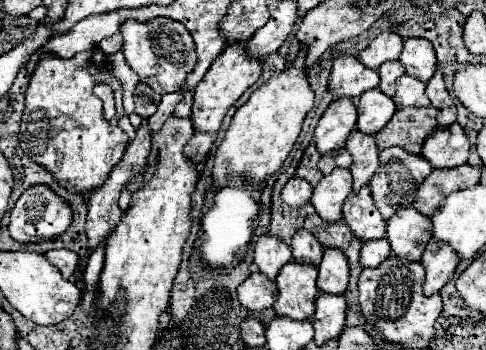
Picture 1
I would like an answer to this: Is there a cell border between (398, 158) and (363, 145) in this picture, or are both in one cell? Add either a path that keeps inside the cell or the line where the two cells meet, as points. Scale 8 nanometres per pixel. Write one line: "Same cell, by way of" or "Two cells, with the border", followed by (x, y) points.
Two cells, with the border (369, 185), (371, 178), (373, 178), (375, 172), (377, 172), (380, 166), (380, 151)

